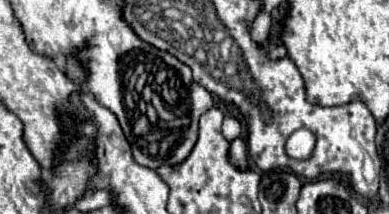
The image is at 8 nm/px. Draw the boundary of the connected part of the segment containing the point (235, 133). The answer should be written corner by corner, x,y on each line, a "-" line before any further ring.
225,117
223,121
223,137
231,143
233,139
237,139
241,135
241,125
235,117

